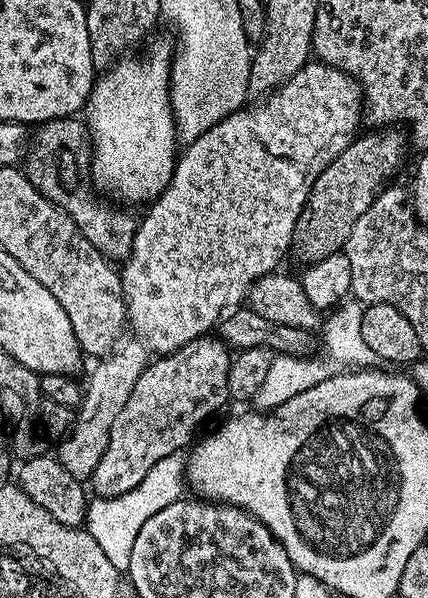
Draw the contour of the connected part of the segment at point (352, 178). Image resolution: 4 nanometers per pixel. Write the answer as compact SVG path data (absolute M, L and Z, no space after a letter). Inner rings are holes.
M400 130L377 131L370 135L358 134L347 145L347 149L343 149L343 153L339 153L339 157L335 157L335 161L331 161L323 173L319 173L315 185L311 185L309 199L299 213L299 221L295 221L291 244L292 254L297 254L303 264L321 262L344 248L347 237L351 237L351 229L355 229L355 221L367 213L379 188L389 181L389 175L400 165L406 143L403 135L401 140L397 132Z

